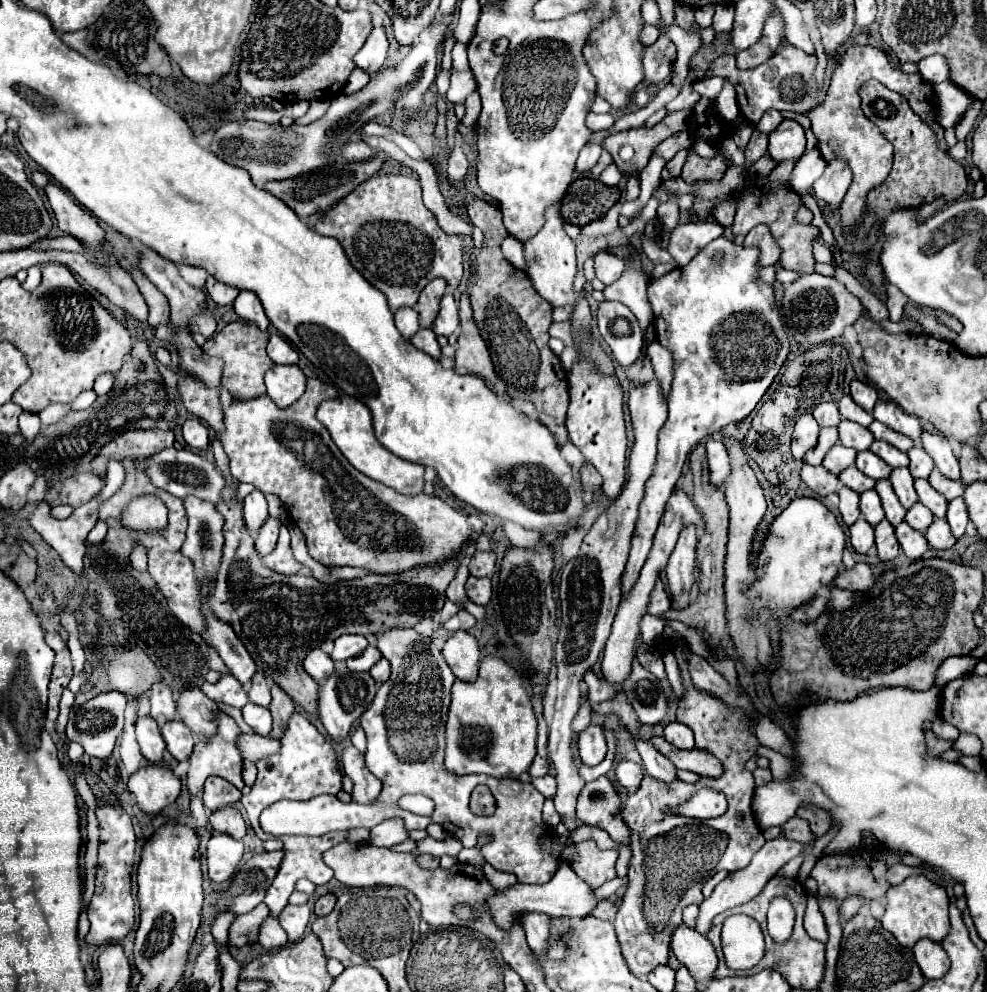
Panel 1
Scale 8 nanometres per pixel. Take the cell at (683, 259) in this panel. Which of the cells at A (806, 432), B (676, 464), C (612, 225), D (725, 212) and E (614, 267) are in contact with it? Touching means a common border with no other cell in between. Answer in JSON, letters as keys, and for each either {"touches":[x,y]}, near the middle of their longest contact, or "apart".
{"A":"apart","B":{"touches":[698,252]},"C":"apart","D":{"touches":[718,222]},"E":"apart"}

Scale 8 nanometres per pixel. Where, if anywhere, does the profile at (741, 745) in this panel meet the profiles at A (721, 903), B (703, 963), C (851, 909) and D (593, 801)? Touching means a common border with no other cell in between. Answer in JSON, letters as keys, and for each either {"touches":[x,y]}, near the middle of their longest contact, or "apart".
{"A":{"touches":[750,860]},"B":{"touches":[672,936]},"C":"apart","D":{"touches":[626,825]}}

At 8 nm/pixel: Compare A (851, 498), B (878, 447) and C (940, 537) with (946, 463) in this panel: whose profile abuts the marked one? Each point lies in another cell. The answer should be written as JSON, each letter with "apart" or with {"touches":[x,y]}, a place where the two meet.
{"A":"apart","B":"apart","C":"apart"}

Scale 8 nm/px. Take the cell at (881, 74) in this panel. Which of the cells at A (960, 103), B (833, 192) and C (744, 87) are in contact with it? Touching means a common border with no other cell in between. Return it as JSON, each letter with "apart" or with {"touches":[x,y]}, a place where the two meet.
{"A":{"touches":[933,103]},"B":{"touches":[851,174]},"C":{"touches":[817,105]}}

